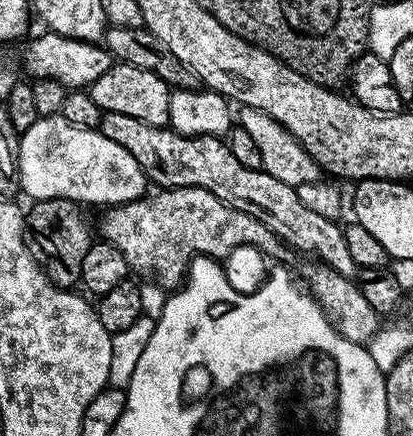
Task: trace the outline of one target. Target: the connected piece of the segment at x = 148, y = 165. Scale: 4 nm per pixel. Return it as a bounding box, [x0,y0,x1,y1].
[100,112,358,280]

